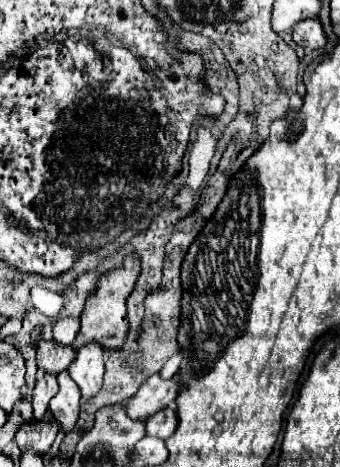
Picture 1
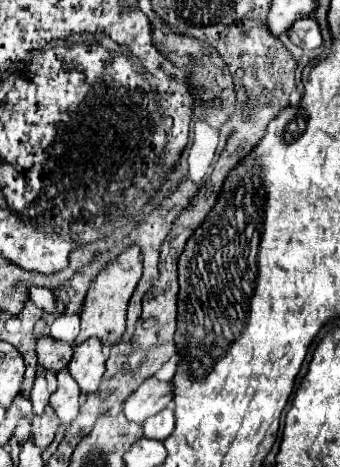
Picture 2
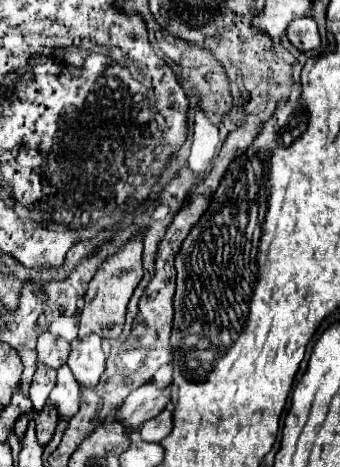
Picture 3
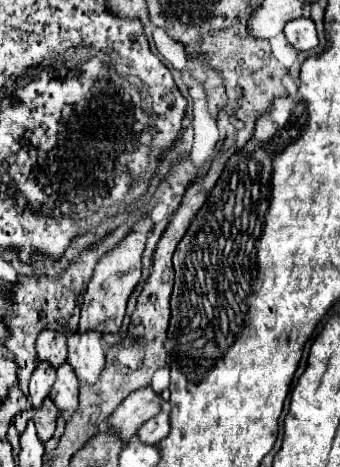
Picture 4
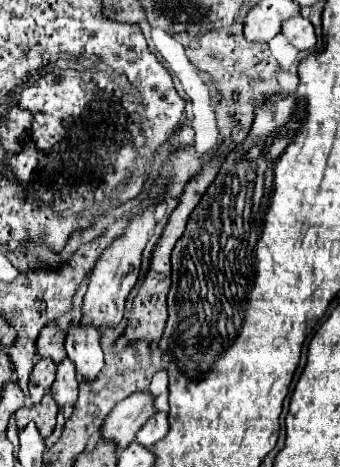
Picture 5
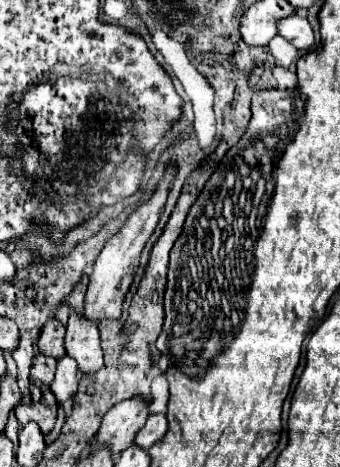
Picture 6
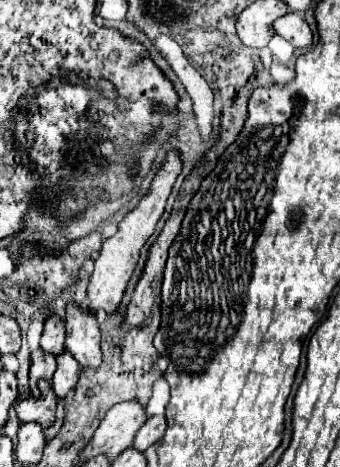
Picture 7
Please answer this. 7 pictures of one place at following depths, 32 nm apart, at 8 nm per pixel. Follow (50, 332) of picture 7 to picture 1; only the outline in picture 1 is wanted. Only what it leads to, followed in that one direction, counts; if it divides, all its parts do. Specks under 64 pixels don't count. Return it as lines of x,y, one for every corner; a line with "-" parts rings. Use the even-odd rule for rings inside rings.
40,342
38,344
38,368
44,372
52,372
58,376
60,372
68,370
68,364
74,360
74,350
70,346
62,346
56,342

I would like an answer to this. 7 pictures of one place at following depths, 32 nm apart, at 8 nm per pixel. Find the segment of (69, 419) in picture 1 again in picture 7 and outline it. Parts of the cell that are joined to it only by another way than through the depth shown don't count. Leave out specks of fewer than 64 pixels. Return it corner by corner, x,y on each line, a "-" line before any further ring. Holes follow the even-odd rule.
64,352
64,354
56,356
56,362
58,362
58,368
56,368
54,378
52,378
50,384
52,384
52,388
54,388
54,392
56,392
58,398
66,398
68,392
72,392
76,388
80,366
70,356
70,352

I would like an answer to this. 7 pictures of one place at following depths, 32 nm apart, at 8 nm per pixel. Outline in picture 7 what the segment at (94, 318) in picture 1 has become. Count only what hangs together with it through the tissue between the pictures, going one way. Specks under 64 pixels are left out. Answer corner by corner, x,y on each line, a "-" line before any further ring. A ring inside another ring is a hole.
170,152
166,162
162,164
158,176
154,178
152,186
150,186
150,192
138,202
138,206
120,222
120,228
118,232
108,238
100,250
100,256
96,258
94,262
94,272
90,276
90,286
88,286
88,312
92,316
98,314
98,310
104,310
106,314
118,314
118,308
120,308
120,300
124,296
124,290
132,278
132,272
138,264
138,258
140,258
140,250
142,246
146,244
146,240
150,238
150,234
154,232
162,212
164,212
164,206
166,206
166,200
168,200
168,194
172,190
172,184
176,180
176,176
180,174
182,170
182,162
178,158
178,154

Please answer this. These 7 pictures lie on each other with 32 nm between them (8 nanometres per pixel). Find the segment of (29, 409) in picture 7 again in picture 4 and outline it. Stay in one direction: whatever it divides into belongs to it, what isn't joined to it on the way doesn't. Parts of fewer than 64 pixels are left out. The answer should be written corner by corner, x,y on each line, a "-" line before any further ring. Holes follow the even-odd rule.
46,398
40,408
32,408
32,410
24,410
24,412
16,414
14,426
16,426
18,434
22,434
28,420
34,420
40,440
48,442
54,434
54,428
56,428
56,416
58,416
58,408
54,406
54,402
50,398

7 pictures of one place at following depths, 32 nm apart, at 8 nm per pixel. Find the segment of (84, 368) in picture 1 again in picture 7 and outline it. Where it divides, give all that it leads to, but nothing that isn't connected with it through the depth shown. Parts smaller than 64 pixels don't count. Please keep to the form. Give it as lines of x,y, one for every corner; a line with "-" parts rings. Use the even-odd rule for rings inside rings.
74,304
66,306
66,350
82,368
98,368
102,364
100,330
96,318

